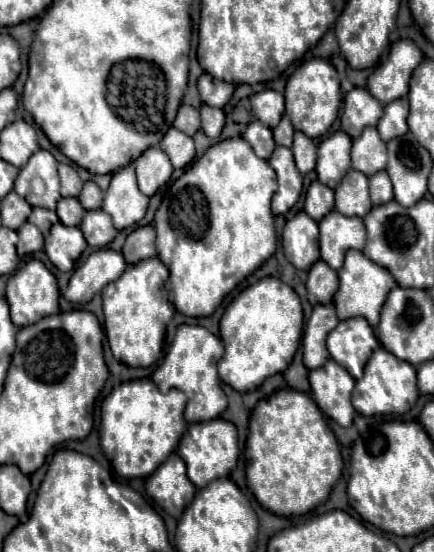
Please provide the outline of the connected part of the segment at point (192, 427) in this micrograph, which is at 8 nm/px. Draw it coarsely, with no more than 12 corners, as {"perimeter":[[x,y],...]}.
{"perimeter":[[223,418],[189,424],[177,454],[197,488],[227,478],[237,428]]}

